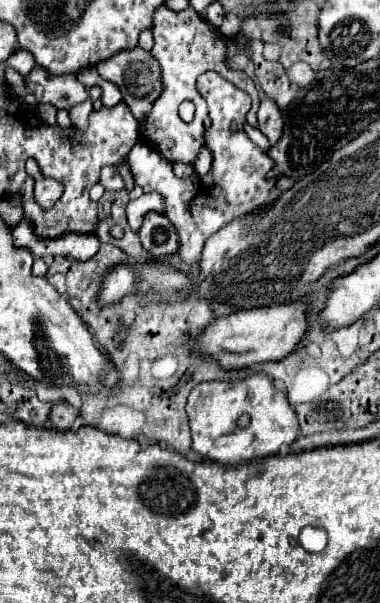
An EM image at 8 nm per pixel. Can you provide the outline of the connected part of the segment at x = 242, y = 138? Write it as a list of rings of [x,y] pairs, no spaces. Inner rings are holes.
[[[216,72],[202,74],[198,78],[196,88],[198,94],[206,100],[212,118],[212,126],[206,130],[206,146],[210,148],[214,162],[210,174],[204,180],[200,176],[192,176],[190,180],[176,178],[170,162],[158,158],[154,150],[146,150],[142,142],[138,142],[128,154],[128,164],[136,184],[144,192],[158,192],[166,200],[164,214],[178,228],[180,236],[178,254],[190,266],[198,262],[206,238],[216,234],[222,226],[226,226],[234,218],[258,210],[274,202],[274,198],[278,198],[278,192],[274,190],[276,180],[266,180],[266,174],[274,166],[274,162],[244,132],[246,112],[250,110],[248,94],[238,90],[232,82],[226,82]],[[202,192],[208,194],[208,200],[202,198]]]

